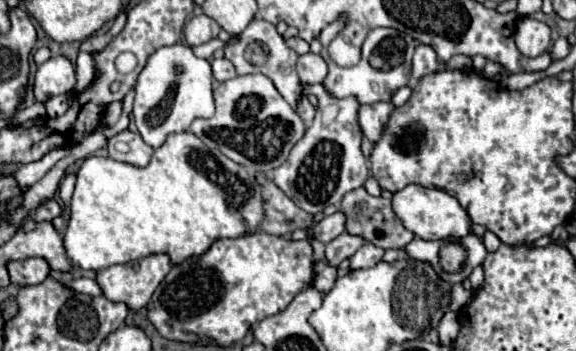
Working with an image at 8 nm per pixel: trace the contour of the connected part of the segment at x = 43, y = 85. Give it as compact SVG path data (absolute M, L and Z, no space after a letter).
M53 56L35 74L35 98L47 102L53 96L69 94L75 86L75 66L65 56Z

